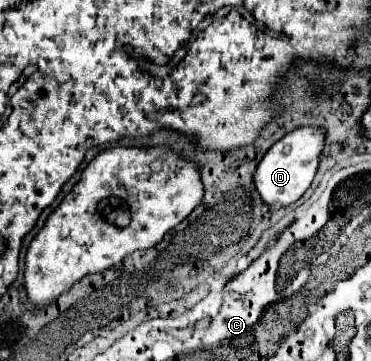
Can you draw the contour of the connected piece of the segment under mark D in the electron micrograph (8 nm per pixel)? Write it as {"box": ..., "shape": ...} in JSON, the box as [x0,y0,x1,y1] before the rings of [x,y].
{"box":[255,126,325,206],"shape":[[[315,126],[297,128],[289,132],[285,138],[281,138],[279,142],[275,142],[269,148],[269,152],[263,156],[263,160],[259,162],[257,172],[255,172],[255,186],[261,192],[263,202],[267,206],[273,202],[279,202],[281,206],[289,206],[297,202],[305,194],[305,190],[311,186],[317,174],[323,148],[325,148],[325,130],[315,128]]]}

